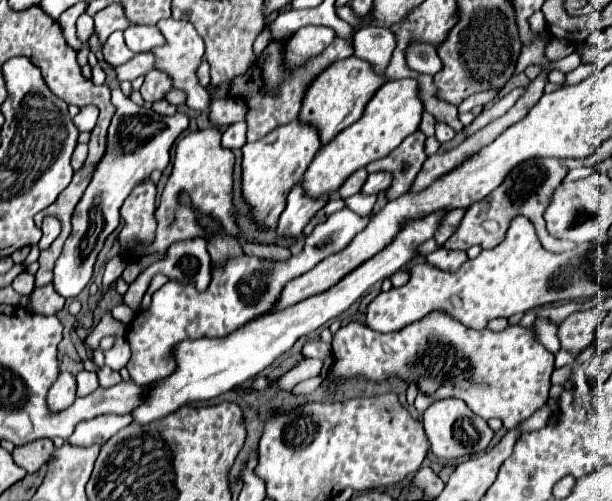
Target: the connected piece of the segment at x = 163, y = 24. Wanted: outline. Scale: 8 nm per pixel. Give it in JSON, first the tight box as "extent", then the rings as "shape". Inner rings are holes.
{"extent":[152,18,212,114],"shape":[[[166,18],[166,20],[160,20],[160,24],[156,24],[156,26],[160,28],[160,32],[166,38],[164,46],[152,50],[154,56],[156,56],[156,68],[164,70],[174,80],[174,88],[180,88],[180,90],[186,92],[186,96],[188,96],[186,104],[192,110],[208,114],[210,106],[212,106],[212,94],[206,88],[200,88],[198,78],[196,78],[196,68],[200,66],[200,60],[204,56],[204,42],[202,42],[202,38],[194,30],[194,26],[188,24],[188,22],[184,22],[184,20]]]}

